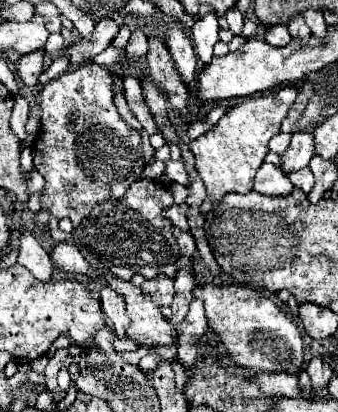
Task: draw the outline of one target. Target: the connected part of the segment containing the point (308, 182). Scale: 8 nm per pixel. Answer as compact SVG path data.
M309 167L300 169L300 171L292 171L292 173L288 173L288 179L292 181L294 187L302 189L305 194L310 193L312 187L314 187L314 175L312 175L312 171L310 171Z

